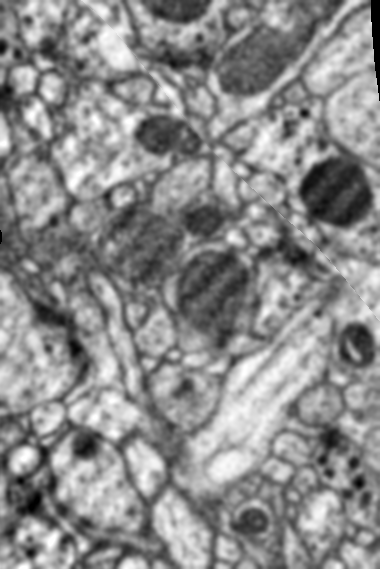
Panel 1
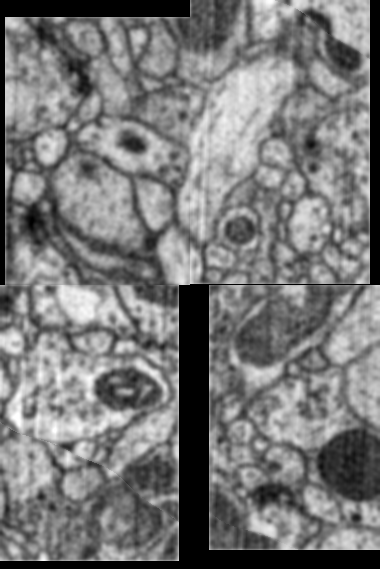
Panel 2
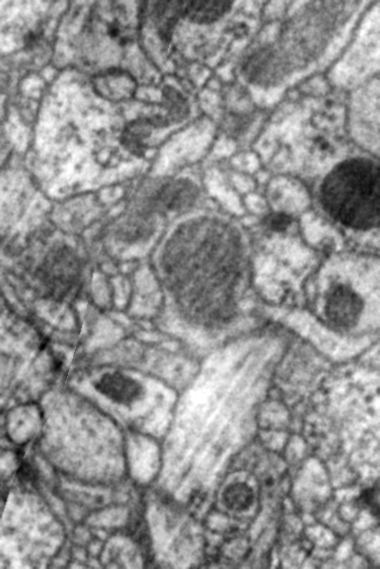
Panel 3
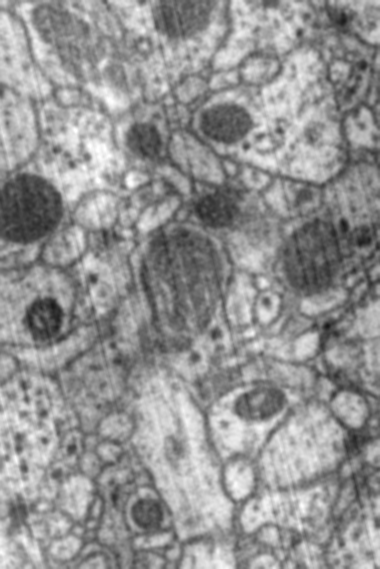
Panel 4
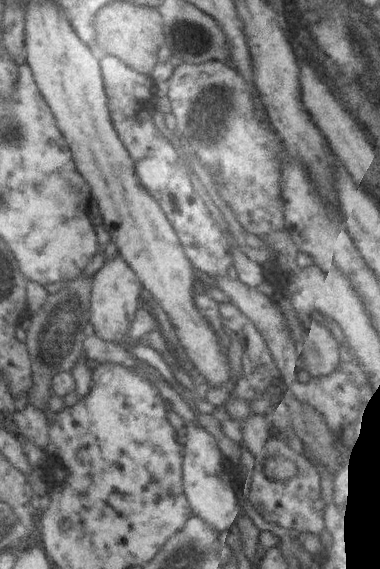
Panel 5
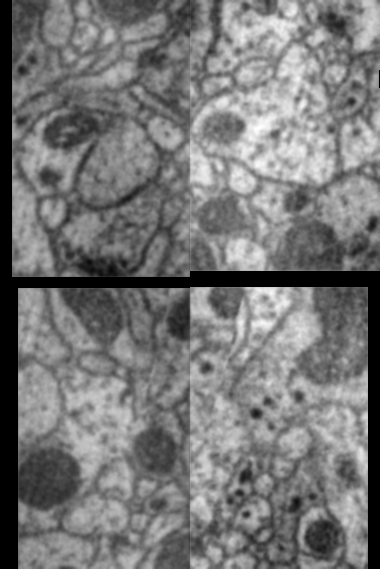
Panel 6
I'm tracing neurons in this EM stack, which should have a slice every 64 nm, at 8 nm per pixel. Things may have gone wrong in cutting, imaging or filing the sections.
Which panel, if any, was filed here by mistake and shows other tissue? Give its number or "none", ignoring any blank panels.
5

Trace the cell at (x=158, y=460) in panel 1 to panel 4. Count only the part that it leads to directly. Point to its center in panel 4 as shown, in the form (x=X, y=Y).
(x=239, y=476)

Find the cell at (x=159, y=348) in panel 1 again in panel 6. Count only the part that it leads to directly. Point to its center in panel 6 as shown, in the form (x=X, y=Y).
(x=57, y=20)

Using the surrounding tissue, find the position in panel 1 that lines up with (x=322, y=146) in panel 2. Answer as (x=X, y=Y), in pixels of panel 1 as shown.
(x=332, y=439)

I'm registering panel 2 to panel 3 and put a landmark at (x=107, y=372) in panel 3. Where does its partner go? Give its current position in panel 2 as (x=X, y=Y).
(x=121, y=127)

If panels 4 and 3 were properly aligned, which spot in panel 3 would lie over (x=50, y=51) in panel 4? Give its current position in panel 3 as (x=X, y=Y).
(x=335, y=36)

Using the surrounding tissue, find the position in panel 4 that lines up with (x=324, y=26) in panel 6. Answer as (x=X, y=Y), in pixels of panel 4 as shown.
(x=330, y=21)

